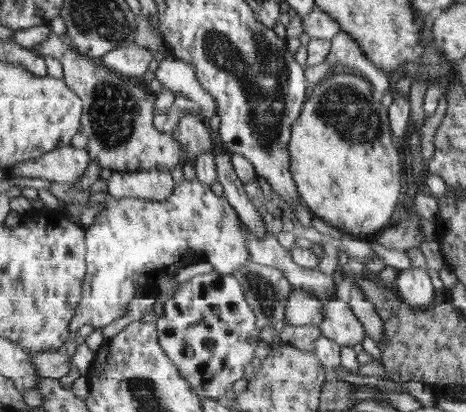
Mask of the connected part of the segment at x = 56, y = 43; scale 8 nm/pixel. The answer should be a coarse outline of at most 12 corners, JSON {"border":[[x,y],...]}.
{"border":[[64,44],[56,58],[83,100],[100,168],[171,171],[185,153],[154,128],[156,93]]}

